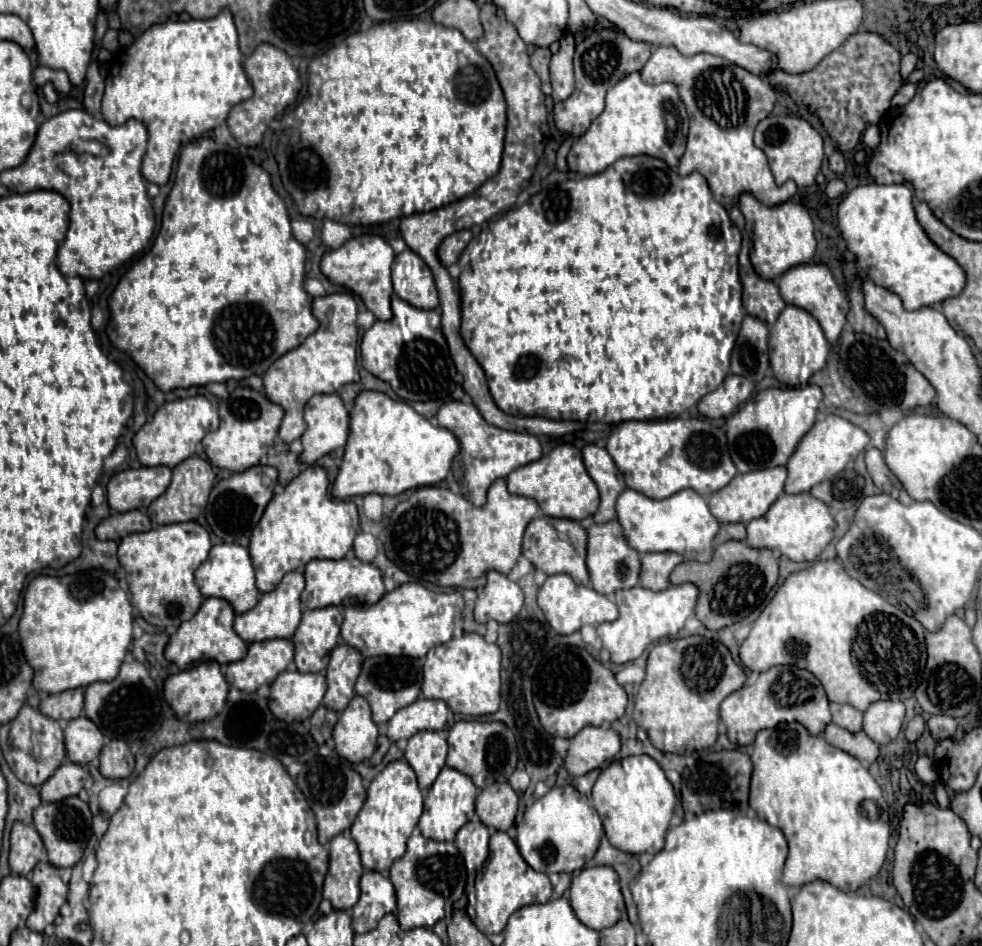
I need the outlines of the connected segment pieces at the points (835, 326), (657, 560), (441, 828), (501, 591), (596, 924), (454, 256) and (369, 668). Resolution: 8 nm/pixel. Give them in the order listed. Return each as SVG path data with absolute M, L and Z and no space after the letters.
M800 264L800 266L794 266L790 268L788 272L784 272L778 280L778 288L780 288L780 294L784 298L786 304L792 304L792 306L798 306L806 312L810 312L818 324L822 326L824 330L824 336L826 340L834 346L842 334L842 328L846 324L846 314L850 310L850 302L846 300L846 296L842 294L842 290L838 288L838 284L834 282L830 270L822 264Z
M674 552L662 554L644 554L640 566L640 584L648 590L664 590L670 584L670 572L682 562L684 558Z
M444 766L424 798L424 812L418 822L422 836L426 836L430 840L454 840L460 826L464 826L470 818L474 818L476 794L478 794L478 790L466 774L462 774L450 766Z
M490 570L486 574L486 586L478 592L478 600L474 606L474 620L480 624L486 624L488 620L506 624L520 612L522 604L524 594L520 586L508 580L504 574Z
M594 866L584 868L580 874L572 878L570 886L570 904L574 914L582 924L586 924L592 930L604 930L614 926L625 909L624 898L620 892L620 878L612 866Z
M452 234L452 236L446 236L444 242L440 244L438 248L438 260L442 266L452 266L454 262L458 262L462 250L466 248L466 242L458 236L458 234Z
M376 656L364 658L362 672L354 686L356 694L364 696L372 708L372 720L376 724L388 722L396 710L412 704L420 696L422 688L422 660L416 658L394 658L394 656Z

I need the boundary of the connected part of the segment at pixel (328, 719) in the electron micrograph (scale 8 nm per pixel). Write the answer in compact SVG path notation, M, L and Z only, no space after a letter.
M318 706L316 712L310 718L310 734L314 738L316 744L326 742L332 736L332 728L334 728L334 720L338 720L338 714L334 710L328 710L326 706Z

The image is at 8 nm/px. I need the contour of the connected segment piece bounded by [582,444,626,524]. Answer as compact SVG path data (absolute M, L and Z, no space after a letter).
M586 444L582 448L582 460L584 460L584 466L590 478L594 480L600 492L600 506L594 514L594 522L604 524L606 520L614 520L616 518L616 512L614 512L616 498L626 488L624 476L614 466L606 448L600 448L596 444Z

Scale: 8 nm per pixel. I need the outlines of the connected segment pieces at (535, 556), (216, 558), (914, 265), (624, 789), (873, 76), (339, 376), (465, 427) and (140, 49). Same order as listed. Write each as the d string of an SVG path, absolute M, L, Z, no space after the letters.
M550 516L534 518L524 532L522 554L544 574L568 574L576 584L590 584L586 568L586 530L574 520L556 520Z
M238 544L212 546L208 558L194 572L194 580L196 580L196 586L200 588L202 596L224 598L226 602L232 604L236 614L248 612L258 602L258 590L256 590L256 584L254 584L254 568L252 568L252 562L250 562L250 554L248 554L246 548L242 548Z
M866 184L866 186L856 186L850 190L844 200L838 204L838 228L842 232L842 238L846 240L846 246L850 252L854 252L858 260L858 268L870 276L876 284L882 284L896 292L904 308L922 308L930 304L940 304L942 300L950 296L958 296L966 284L966 274L958 266L958 262L950 256L946 256L940 248L932 244L932 240L922 232L922 226L916 222L914 206L912 206L914 192L906 184Z
M648 754L622 758L618 764L622 768L622 774L616 772L616 762L608 764L600 772L592 788L592 804L602 816L604 832L612 846L630 854L656 854L664 848L664 836L674 814L674 788L664 776L664 770L658 766L658 762Z
M856 32L848 36L838 50L830 52L814 70L792 76L772 68L764 78L776 90L790 94L796 104L806 104L808 110L820 118L832 142L848 152L858 144L864 128L868 124L878 124L888 112L890 100L902 84L900 52L880 34Z
M340 292L312 298L312 314L318 318L320 326L310 334L298 348L280 356L264 376L264 390L270 402L284 408L284 418L280 424L280 438L290 444L300 438L306 430L304 406L314 394L332 394L344 384L358 382L356 370L356 344L358 344L358 326L356 326L356 300L352 293Z
M452 400L442 404L436 412L436 420L438 426L448 428L460 442L458 462L462 476L458 482L462 486L462 496L474 506L482 506L486 502L486 492L494 480L506 478L514 468L520 468L542 456L540 442L532 434L502 430L492 424L486 424L486 420L482 420L480 412L470 402Z
M224 8L216 18L210 20L188 20L188 22L164 22L148 28L128 50L126 60L116 74L106 80L106 92L102 100L102 116L110 126L118 126L130 118L144 122L148 128L148 150L142 160L142 176L158 186L166 184L172 172L172 162L178 148L186 140L214 130L222 124L232 106L252 96L250 82L242 68L242 54L238 50L238 32L232 14Z

